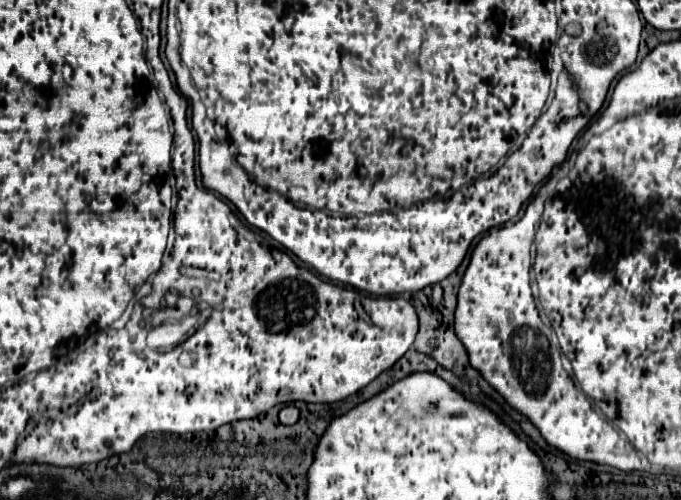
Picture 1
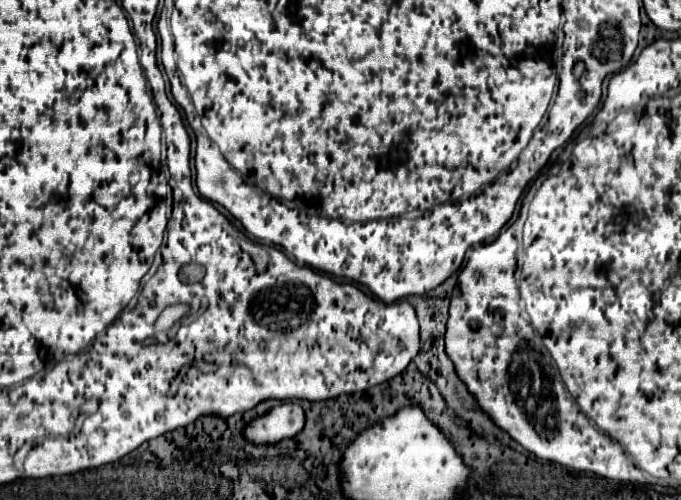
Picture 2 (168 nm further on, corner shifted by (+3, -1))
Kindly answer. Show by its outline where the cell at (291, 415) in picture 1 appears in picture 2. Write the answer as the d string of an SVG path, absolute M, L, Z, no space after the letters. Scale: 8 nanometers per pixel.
M295 403L273 407L267 415L257 417L247 425L245 437L253 443L277 443L287 437L295 437L305 425L303 409Z

